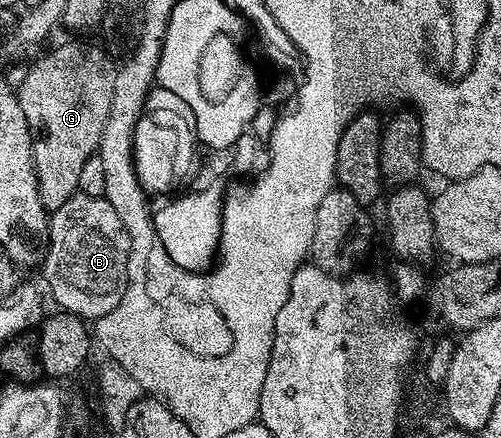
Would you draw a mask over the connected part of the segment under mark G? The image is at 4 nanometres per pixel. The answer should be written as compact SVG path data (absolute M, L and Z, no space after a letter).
M70 41L67 45L52 50L51 53L43 52L37 58L39 61L23 75L22 86L20 84L17 86L18 102L24 111L24 119L28 119L31 130L36 134L34 170L38 176L40 199L48 211L64 207L64 203L68 203L68 199L74 197L78 192L80 171L84 163L88 163L88 159L95 156L101 146L104 127L112 111L116 76L116 65L114 69L113 63L106 58L107 50L102 49L97 49L94 45L81 45L78 41Z

